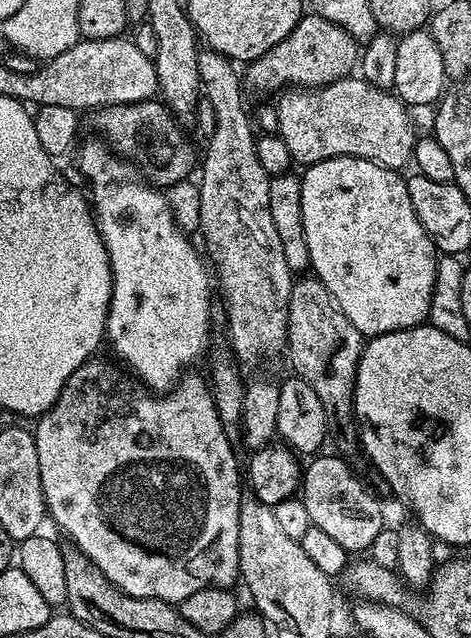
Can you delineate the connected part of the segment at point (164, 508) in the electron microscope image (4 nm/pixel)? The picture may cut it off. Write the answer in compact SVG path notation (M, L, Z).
M91 358L86 363L80 365L72 374L72 378L68 378L68 382L62 387L62 393L56 398L56 402L51 408L45 412L37 421L38 428L33 429L34 441L36 442L36 458L40 458L40 482L44 490L44 498L46 499L46 510L51 521L55 520L64 531L70 535L70 540L77 551L83 552L84 555L98 567L102 573L108 578L108 582L112 582L124 594L135 596L136 598L152 598L153 600L168 600L171 602L180 602L184 598L188 598L188 594L196 594L196 590L204 590L205 588L230 588L233 580L239 579L238 571L238 539L240 538L240 506L244 499L244 476L238 473L238 460L234 457L234 448L230 445L230 440L226 437L227 429L224 427L220 416L218 415L217 406L215 404L215 394L208 387L207 381L202 381L198 376L183 375L177 384L171 387L170 391L165 394L155 394L147 390L137 379L131 378L117 363L109 364L106 360L98 360L99 358Z

